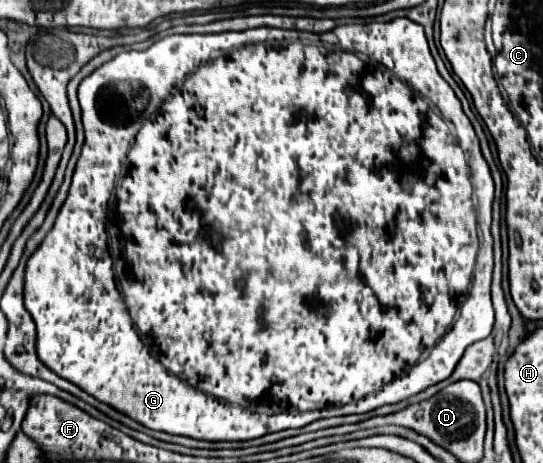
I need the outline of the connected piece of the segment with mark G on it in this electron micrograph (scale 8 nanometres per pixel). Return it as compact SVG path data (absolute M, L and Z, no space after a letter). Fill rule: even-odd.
M399 17L389 23L341 25L327 31L327 41L319 37L315 43L303 43L303 39L291 39L291 31L283 29L279 37L267 43L263 41L267 41L267 27L217 35L169 35L145 51L119 53L85 77L77 91L85 143L73 171L67 199L55 217L55 225L27 259L23 303L37 325L39 359L59 377L79 385L117 411L131 415L131 419L147 429L205 441L247 441L291 427L305 427L323 417L369 413L381 405L399 403L447 379L465 349L493 331L493 177L461 101L435 67L423 27L407 17ZM391 71L395 71L399 79L411 83L411 87L395 79ZM113 183L119 215L107 215ZM453 183L469 183L461 185L461 189L469 193L467 201L455 197L457 185ZM105 215L113 217L113 223L107 219L107 227L119 223L121 217L123 231L111 231L115 237L115 255L109 255L107 249Z

